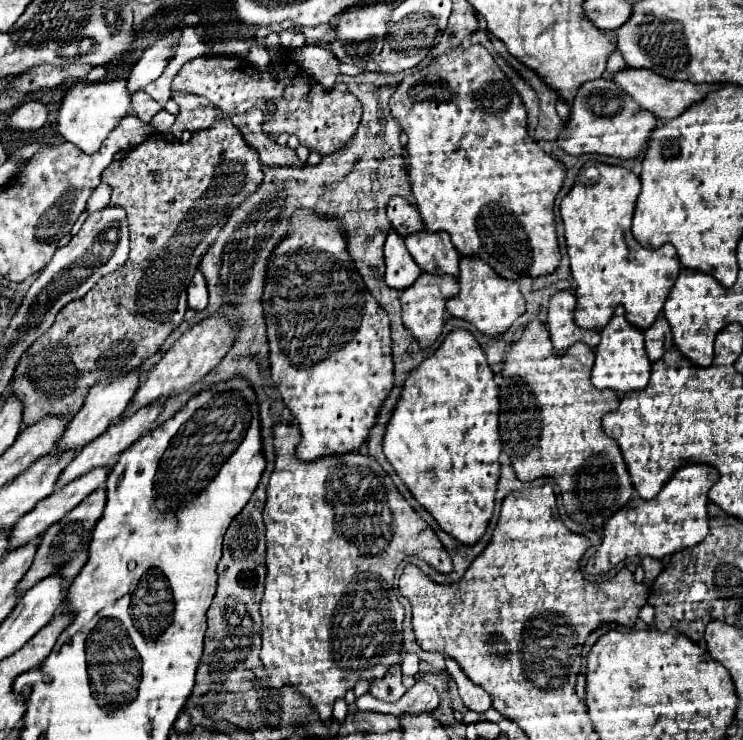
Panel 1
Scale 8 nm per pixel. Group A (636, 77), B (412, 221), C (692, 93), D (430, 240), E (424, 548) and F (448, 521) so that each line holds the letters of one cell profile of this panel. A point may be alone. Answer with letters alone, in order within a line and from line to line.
A C
B
D
E
F

